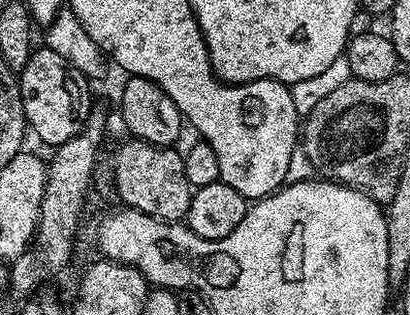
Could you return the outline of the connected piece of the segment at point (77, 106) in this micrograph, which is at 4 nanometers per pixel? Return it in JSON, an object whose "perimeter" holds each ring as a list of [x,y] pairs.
{"perimeter":[[[47,46],[37,47],[19,72],[18,79],[25,125],[38,134],[42,142],[57,146],[68,142],[84,128],[87,116],[94,107],[94,101],[88,97],[90,84],[82,73],[70,67],[66,58],[54,54],[54,50]]]}

